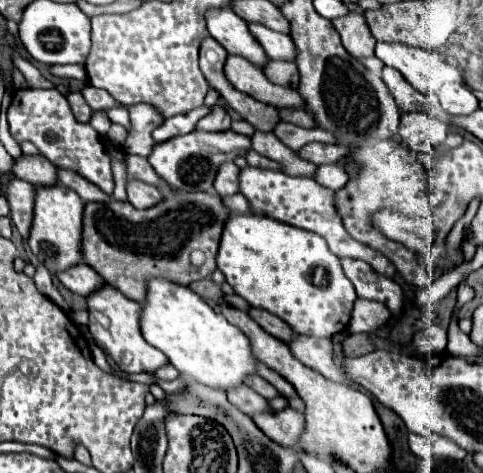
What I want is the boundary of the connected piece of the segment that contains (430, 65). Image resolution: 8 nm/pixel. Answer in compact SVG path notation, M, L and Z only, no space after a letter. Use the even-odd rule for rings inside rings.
M378 42L375 55L386 66L396 68L406 78L406 82L424 96L432 96L442 84L448 82L464 84L462 70L450 66L440 54L430 50L412 48L400 42Z

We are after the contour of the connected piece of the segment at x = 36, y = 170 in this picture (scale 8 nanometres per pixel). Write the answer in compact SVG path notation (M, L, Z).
M22 154L20 158L14 160L12 174L34 186L48 186L48 184L58 182L56 166L50 160L46 160L42 154L34 154L34 156Z

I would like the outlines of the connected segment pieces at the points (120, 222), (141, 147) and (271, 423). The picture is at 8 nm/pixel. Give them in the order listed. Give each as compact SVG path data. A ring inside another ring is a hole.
M172 190L168 198L146 210L136 210L130 202L120 202L114 198L110 198L108 202L88 202L82 214L82 260L90 268L94 268L108 284L116 286L124 296L142 304L146 298L146 282L150 278L166 278L182 286L208 278L216 270L216 252L220 246L220 236L230 216L232 210L224 206L222 196L208 192ZM194 250L204 252L206 260L202 266L194 266L190 262L190 254Z
M150 104L128 106L128 112L130 112L130 130L122 148L126 154L150 156L154 148L152 130L164 122L162 116L158 116L158 112L150 108Z
M286 408L286 410L278 410L278 412L270 410L270 412L254 414L252 420L276 444L286 446L286 448L298 446L298 436L302 434L302 428L304 428L302 412L298 412L294 408Z

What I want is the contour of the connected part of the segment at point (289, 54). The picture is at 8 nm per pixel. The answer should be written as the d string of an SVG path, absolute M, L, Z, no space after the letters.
M248 24L248 30L264 48L270 60L294 60L294 42L288 34L274 32L262 24Z

